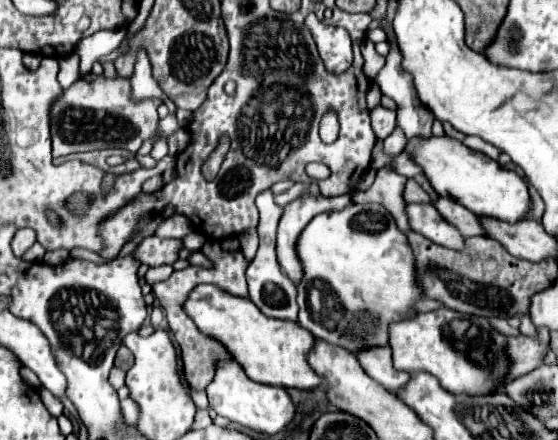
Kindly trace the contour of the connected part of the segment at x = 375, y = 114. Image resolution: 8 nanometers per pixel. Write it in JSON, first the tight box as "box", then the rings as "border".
{"box":[370,106,396,140],"border":[[[376,106],[376,108],[370,112],[370,118],[372,118],[372,130],[374,130],[376,138],[380,138],[380,140],[384,140],[386,136],[390,136],[390,134],[394,132],[394,128],[396,128],[394,110]]]}

